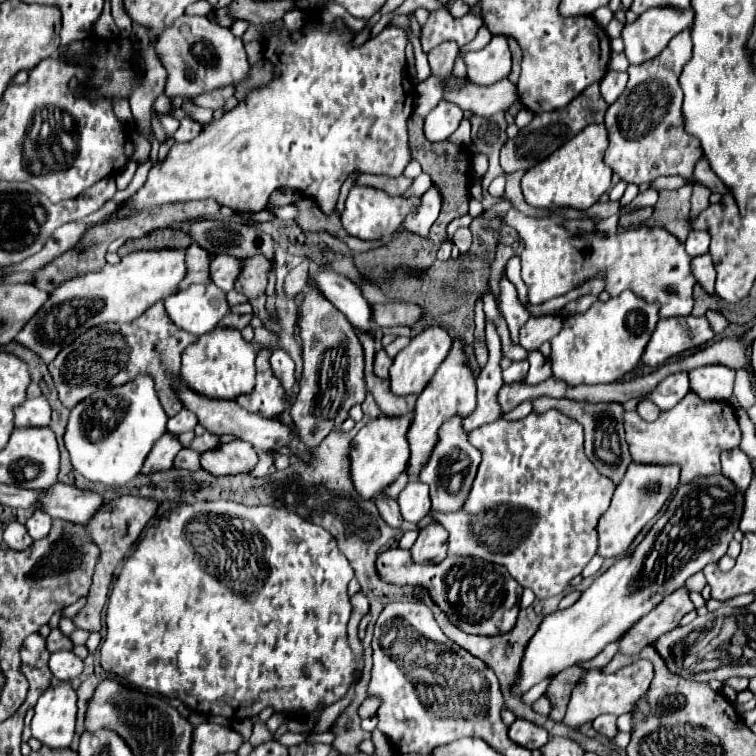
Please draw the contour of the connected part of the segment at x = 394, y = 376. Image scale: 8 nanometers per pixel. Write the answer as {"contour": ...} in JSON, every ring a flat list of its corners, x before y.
{"contour":[[424,326,420,334,416,334,410,344,398,352,398,356,394,358,394,364,390,368,390,388,396,396,402,394,420,394,424,390,424,386,428,384,428,380,434,376,434,372,438,370,440,362,448,356,452,346,452,338,448,334,446,328,442,326]]}

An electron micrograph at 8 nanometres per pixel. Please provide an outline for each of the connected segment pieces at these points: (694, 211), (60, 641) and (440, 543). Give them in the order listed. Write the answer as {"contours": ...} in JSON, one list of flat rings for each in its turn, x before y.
{"contours":[[[694,184,694,192,692,192,692,200,690,200,690,204,692,204,692,208,690,208,690,218,696,218,696,216,710,204,708,198,710,198,710,190,708,190,706,186]],[[54,628,48,638,46,638,46,646,48,646,48,652,58,652,58,650,72,650,74,644,70,642,70,638,66,638,58,628]],[[430,522,420,530,414,546,410,548,412,560,416,564,438,564,446,558,448,532,438,522]]]}

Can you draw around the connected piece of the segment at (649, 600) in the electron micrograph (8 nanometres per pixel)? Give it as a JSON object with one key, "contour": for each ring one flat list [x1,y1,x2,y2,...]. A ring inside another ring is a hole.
{"contour":[[712,474,696,478,696,482,680,484,666,512,654,522,632,554,620,558,600,574,588,590,582,592,576,604,544,618,526,646,514,692,524,694,540,680,556,676,560,670,574,666,576,662,592,660,604,646,616,642,668,594,682,588,688,576,718,562,738,530,742,510,744,494,730,478,724,478,724,474]]}

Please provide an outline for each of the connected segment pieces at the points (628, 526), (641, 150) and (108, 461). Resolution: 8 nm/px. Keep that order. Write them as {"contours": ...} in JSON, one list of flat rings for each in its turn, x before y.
{"contours":[[[632,462,628,466,624,480,614,492,612,506,602,514,598,522,598,528,596,528,598,540,600,540,598,554,602,558,620,556,622,550,626,550,626,546,630,546,636,534,644,528,644,524,648,524,656,516,656,512,662,508,662,502,666,502,668,496,672,496,678,482,680,482,680,466,676,464,636,464]],[[684,30,684,32,680,32,676,38,672,38,670,40,670,44,666,46,666,50,662,52,662,54,658,54,654,60,650,60,650,62,644,62,644,64,640,64,640,66,632,66,632,86,638,86,638,84,644,84,644,86,640,86,640,90,634,90,634,92,640,92,640,96,634,96,632,94,632,112,626,112,626,110,620,110,620,120,618,120,618,126,610,126,610,128,606,128,608,130,608,140,610,140,610,146,608,146,608,150,606,150,606,158,604,158,604,162,622,178,622,180,626,180,626,182,634,182,634,184,642,184,642,182,652,182,652,180,656,180,658,176,684,176,684,178,690,178,692,176,692,170,694,170,694,164,698,162,698,158,702,158,702,146,700,146,700,142,696,140,696,138,692,138,690,134,686,134,686,130,684,130,684,116,682,116,682,90,680,90,680,84,678,84,678,76,680,76,680,72,682,72,682,68,684,68,684,64,690,60,690,54,692,54,692,38,690,38,690,32,688,30]],[[140,376,140,378,130,380,124,386,112,388,112,394,118,396,126,404,126,412,120,420,116,420,114,428,108,430,108,434,98,442,90,440,90,436,86,436,86,428,84,428,84,420,82,420,82,412,86,406,84,406,84,402,80,402,78,406,74,406,70,410,70,420,68,420,68,426,64,432,64,446,70,454,72,468,78,474,88,478,90,482,122,486,138,476,146,454,150,452,154,442,166,432,168,416,164,414,160,400,154,392,154,382,148,376]]]}

